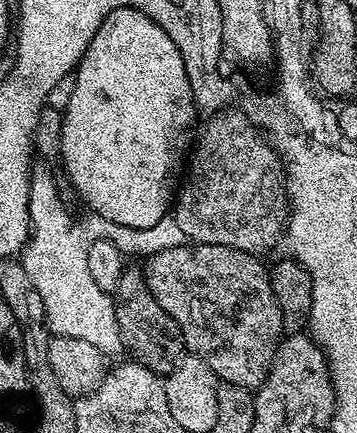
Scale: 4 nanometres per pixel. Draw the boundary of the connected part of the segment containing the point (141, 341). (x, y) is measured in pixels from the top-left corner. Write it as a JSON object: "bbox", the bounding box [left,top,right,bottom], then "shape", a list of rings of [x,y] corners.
{"bbox":[113,269,185,376],"shape":[[[124,269],[121,280],[113,291],[113,297],[122,349],[124,351],[127,349],[131,353],[128,355],[134,361],[149,368],[155,374],[160,376],[172,374],[179,361],[185,356],[183,333],[177,320],[173,320],[173,316],[169,316],[169,312],[165,312],[165,308],[157,304],[157,296],[149,292],[146,273],[142,269]]]}

